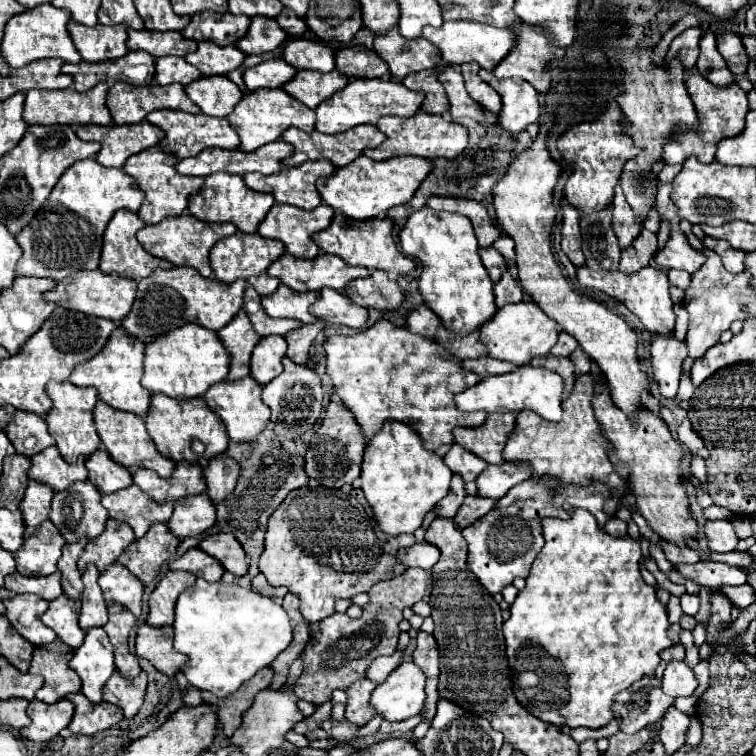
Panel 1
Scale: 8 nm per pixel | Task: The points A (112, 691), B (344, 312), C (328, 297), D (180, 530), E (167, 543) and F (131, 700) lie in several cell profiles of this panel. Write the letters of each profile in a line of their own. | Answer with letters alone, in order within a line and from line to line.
A F
B C
D
E

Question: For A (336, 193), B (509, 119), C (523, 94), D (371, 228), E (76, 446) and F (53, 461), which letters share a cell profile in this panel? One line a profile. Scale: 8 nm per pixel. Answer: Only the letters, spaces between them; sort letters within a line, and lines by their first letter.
A
B C
D
E
F

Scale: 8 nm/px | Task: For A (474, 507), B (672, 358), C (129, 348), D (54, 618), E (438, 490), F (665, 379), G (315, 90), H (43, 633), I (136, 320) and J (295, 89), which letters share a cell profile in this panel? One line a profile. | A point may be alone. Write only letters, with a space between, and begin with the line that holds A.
A
B F
C
D
E
G J
H
I

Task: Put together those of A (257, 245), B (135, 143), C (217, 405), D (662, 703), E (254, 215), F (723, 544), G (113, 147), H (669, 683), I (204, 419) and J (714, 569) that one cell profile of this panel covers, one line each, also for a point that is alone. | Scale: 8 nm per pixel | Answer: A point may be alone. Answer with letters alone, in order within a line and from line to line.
A
B G
C
D
E
F
H
I
J

